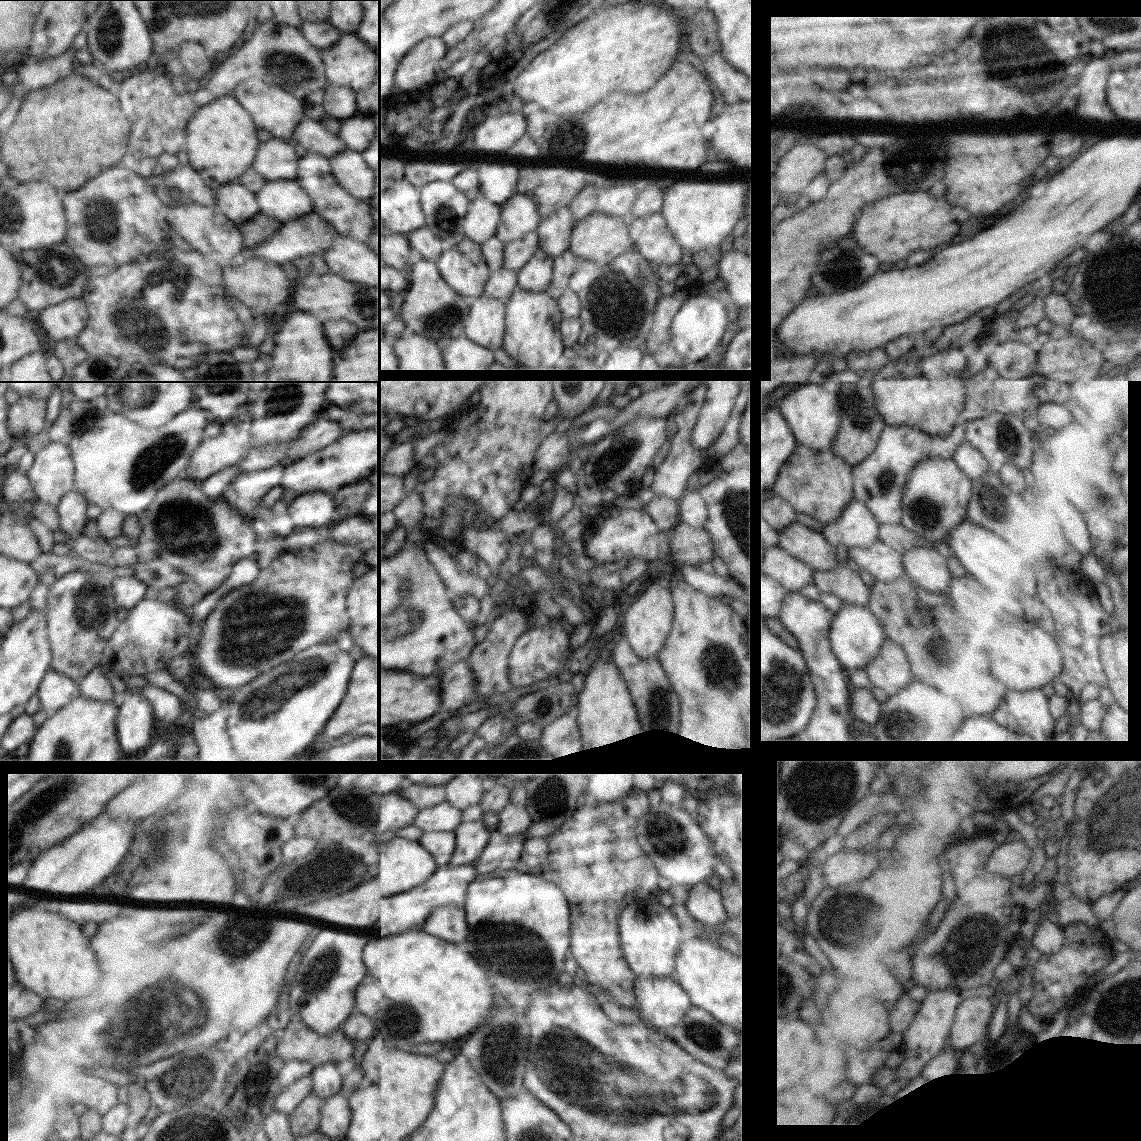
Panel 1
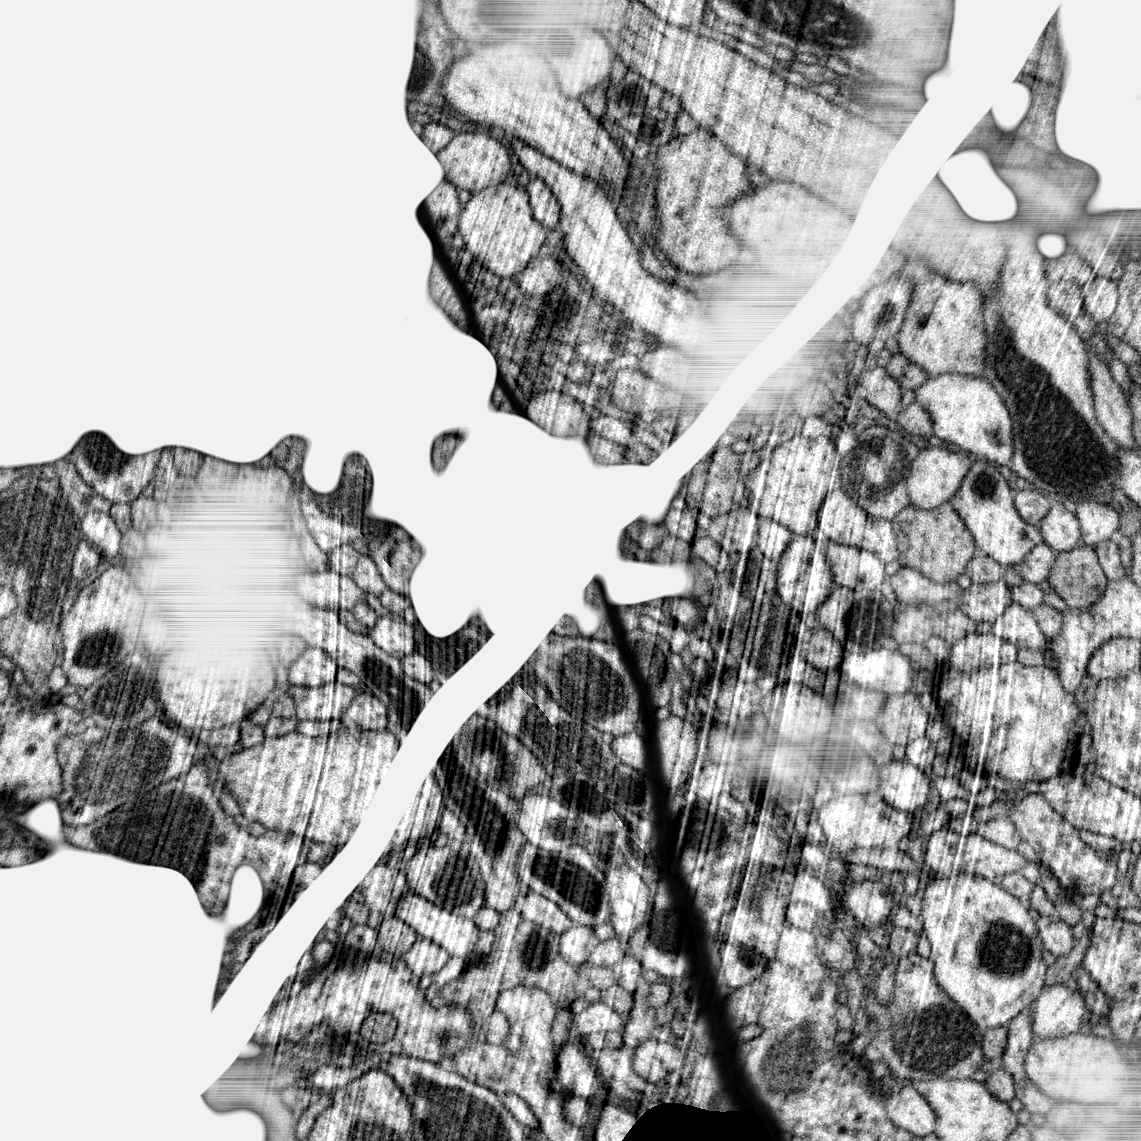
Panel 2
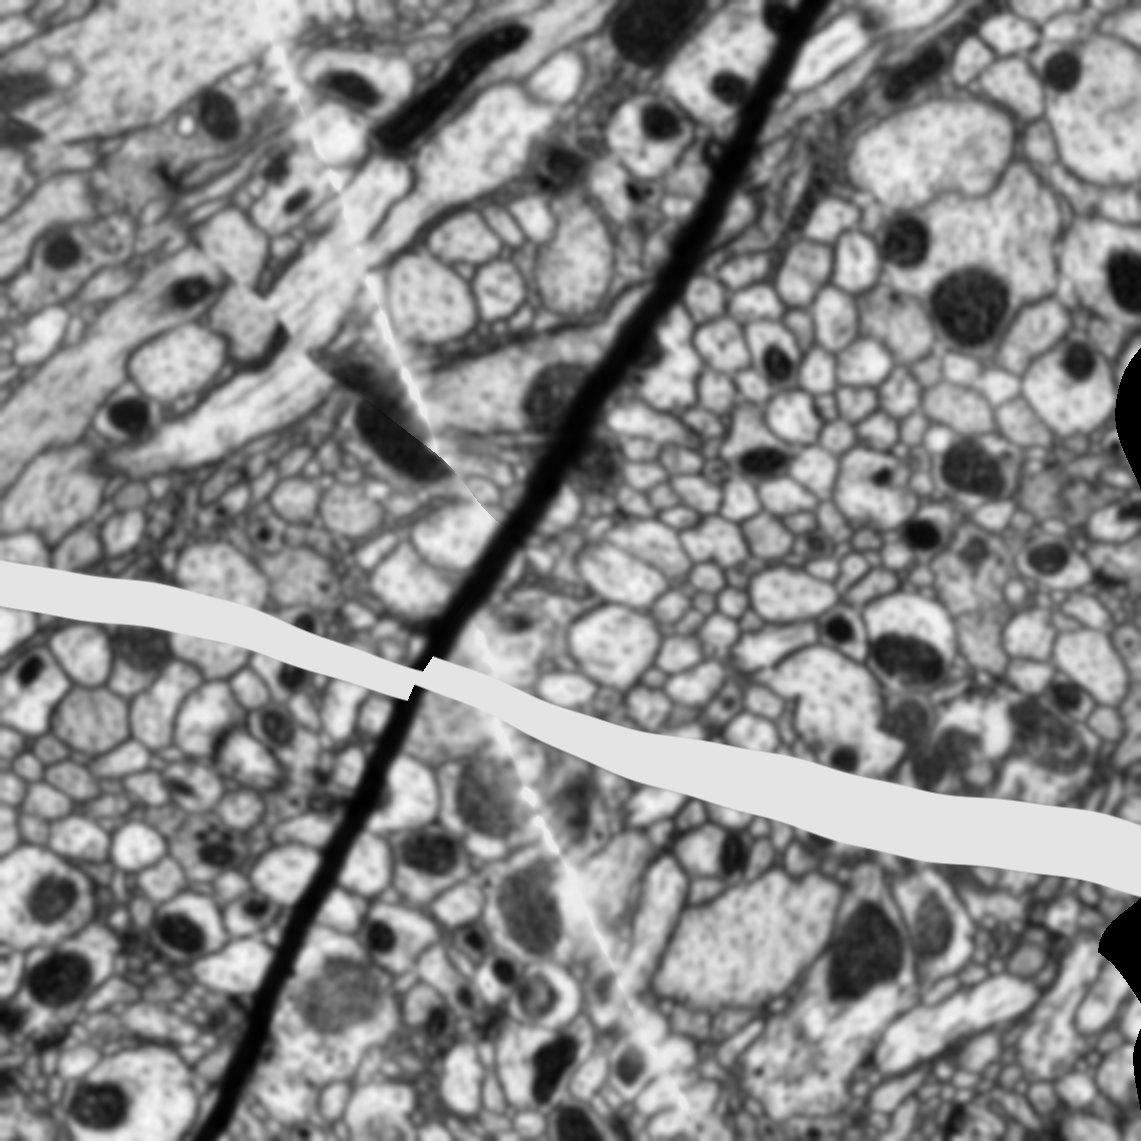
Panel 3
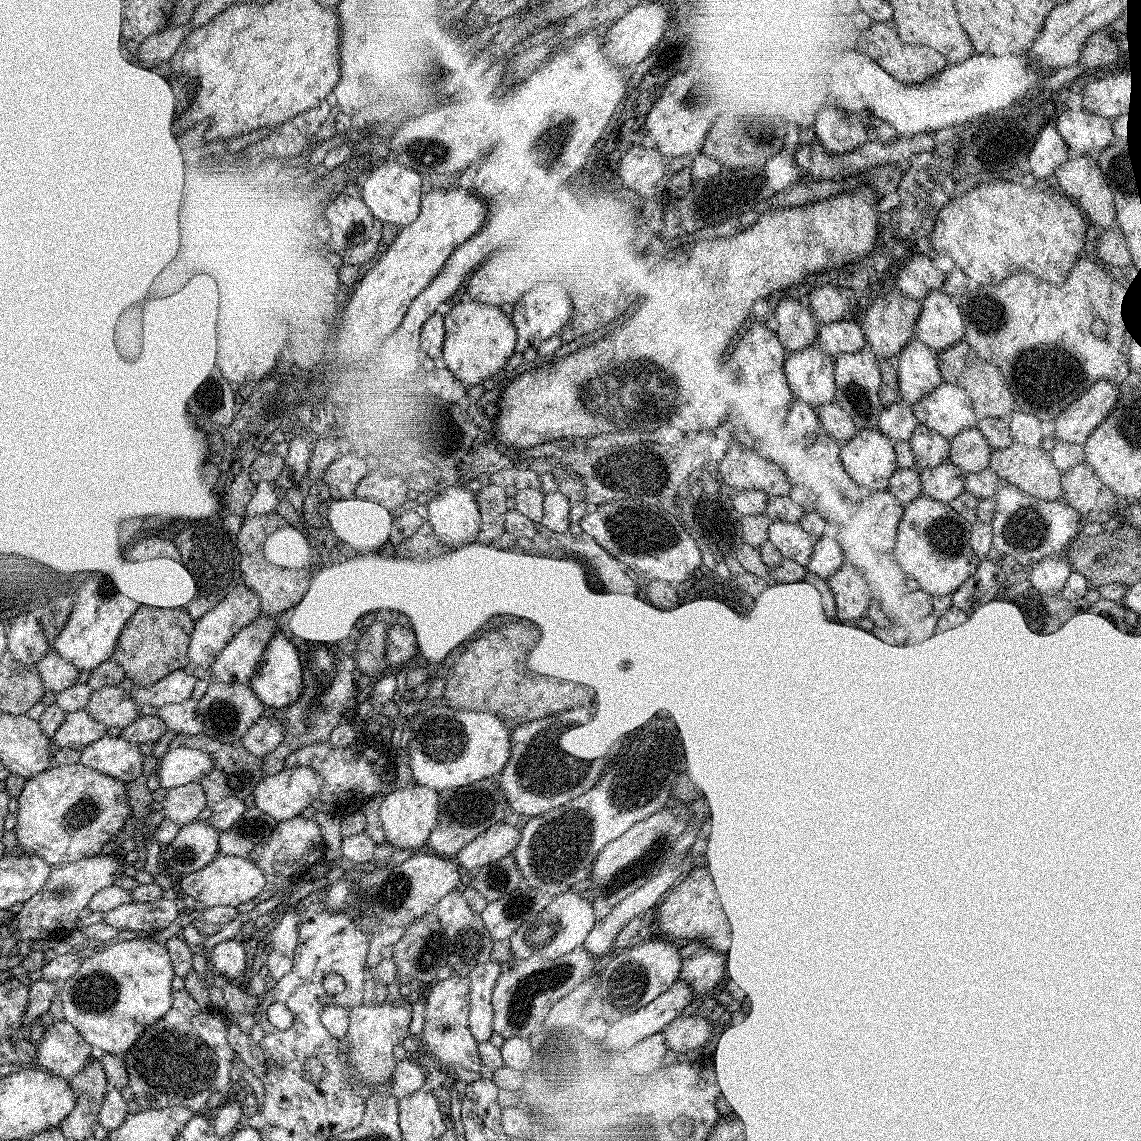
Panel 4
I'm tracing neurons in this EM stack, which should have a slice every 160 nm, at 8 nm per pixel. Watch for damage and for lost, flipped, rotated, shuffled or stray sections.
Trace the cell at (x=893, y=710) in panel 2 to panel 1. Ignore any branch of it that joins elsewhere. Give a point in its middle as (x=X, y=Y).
(x=895, y=670)

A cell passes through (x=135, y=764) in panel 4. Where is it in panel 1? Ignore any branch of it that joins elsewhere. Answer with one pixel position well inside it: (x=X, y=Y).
(x=818, y=786)

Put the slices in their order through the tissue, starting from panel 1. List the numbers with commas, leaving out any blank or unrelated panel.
1, 3, 4, 2

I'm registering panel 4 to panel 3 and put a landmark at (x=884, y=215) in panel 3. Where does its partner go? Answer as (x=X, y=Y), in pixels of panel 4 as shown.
(x=965, y=281)

